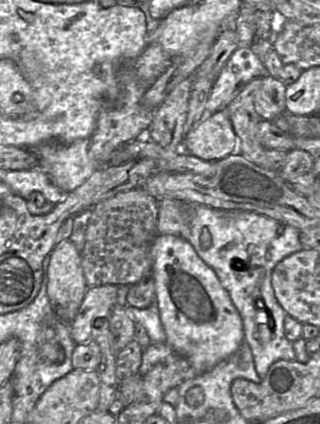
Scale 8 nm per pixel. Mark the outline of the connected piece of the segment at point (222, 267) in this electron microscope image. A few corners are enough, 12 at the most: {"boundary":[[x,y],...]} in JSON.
{"boundary":[[193,206],[187,241],[238,310],[259,377],[295,361],[271,277],[300,231]]}

